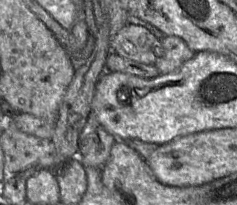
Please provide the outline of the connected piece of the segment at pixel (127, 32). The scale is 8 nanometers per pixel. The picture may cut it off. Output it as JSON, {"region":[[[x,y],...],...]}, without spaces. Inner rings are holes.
{"region":[[[126,24],[111,38],[111,51],[119,56],[147,65],[153,65],[157,58],[163,56],[163,48],[146,28]]]}

